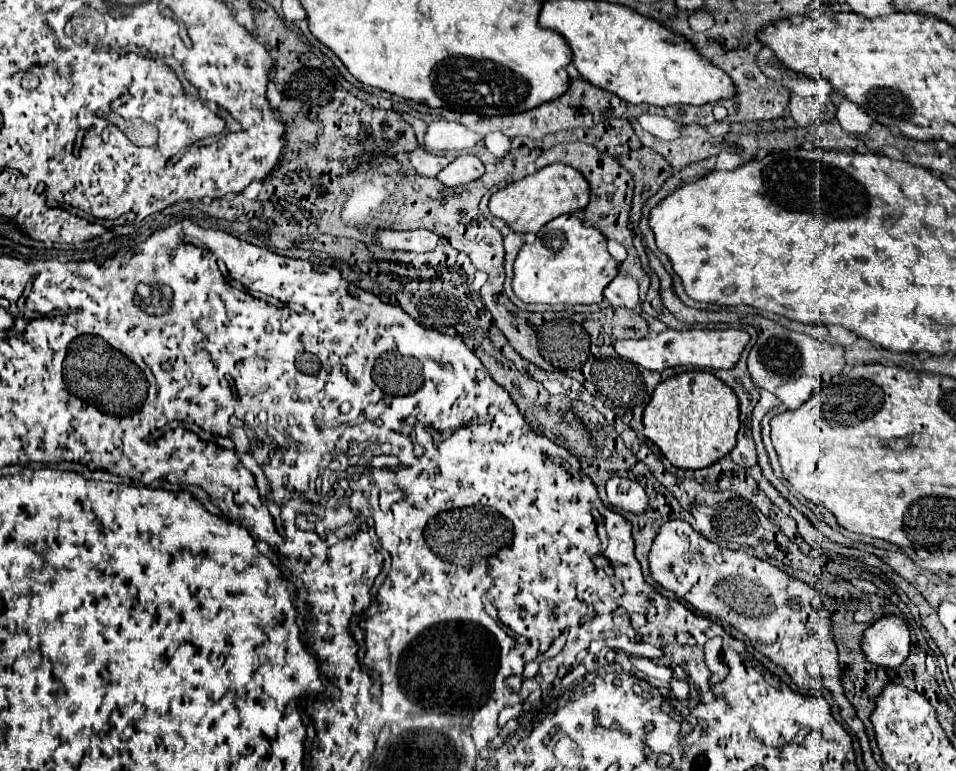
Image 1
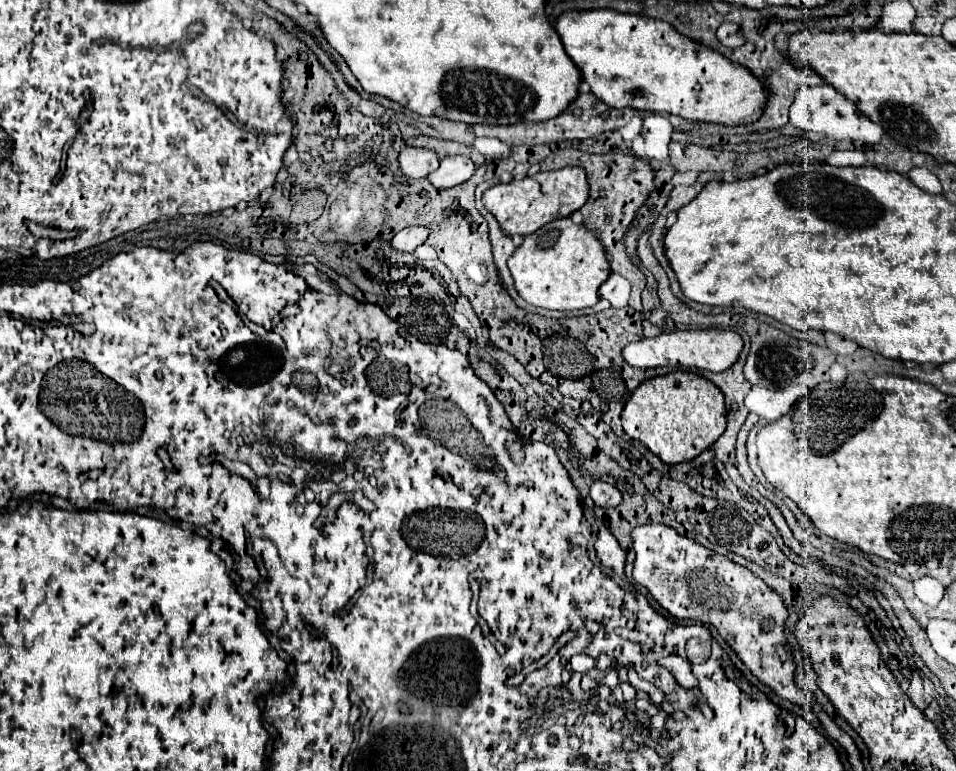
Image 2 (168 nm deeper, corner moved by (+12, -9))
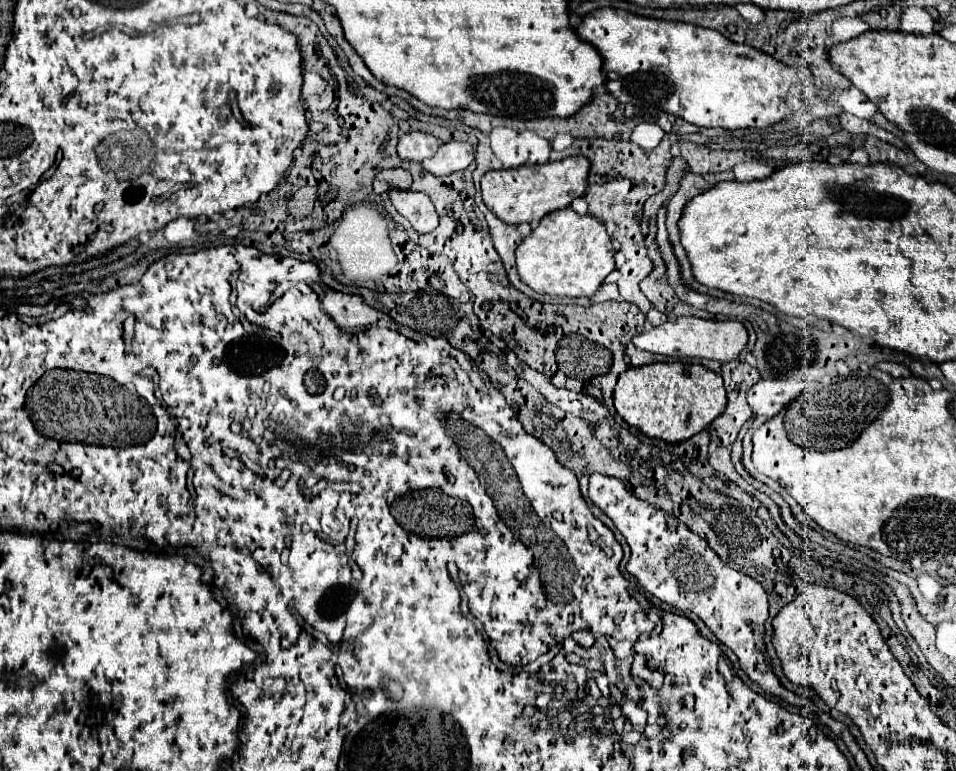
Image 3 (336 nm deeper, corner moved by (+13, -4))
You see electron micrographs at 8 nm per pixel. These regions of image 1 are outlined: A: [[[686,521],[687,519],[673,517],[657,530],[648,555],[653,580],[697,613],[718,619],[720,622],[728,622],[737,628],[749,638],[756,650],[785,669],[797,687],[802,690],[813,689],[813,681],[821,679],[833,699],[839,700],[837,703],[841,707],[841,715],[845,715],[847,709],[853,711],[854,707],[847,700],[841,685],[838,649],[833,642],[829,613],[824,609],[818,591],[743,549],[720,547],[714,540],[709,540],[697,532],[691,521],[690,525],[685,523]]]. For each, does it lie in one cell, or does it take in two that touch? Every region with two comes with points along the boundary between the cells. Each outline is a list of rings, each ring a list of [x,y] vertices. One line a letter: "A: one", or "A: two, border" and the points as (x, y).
A: one

